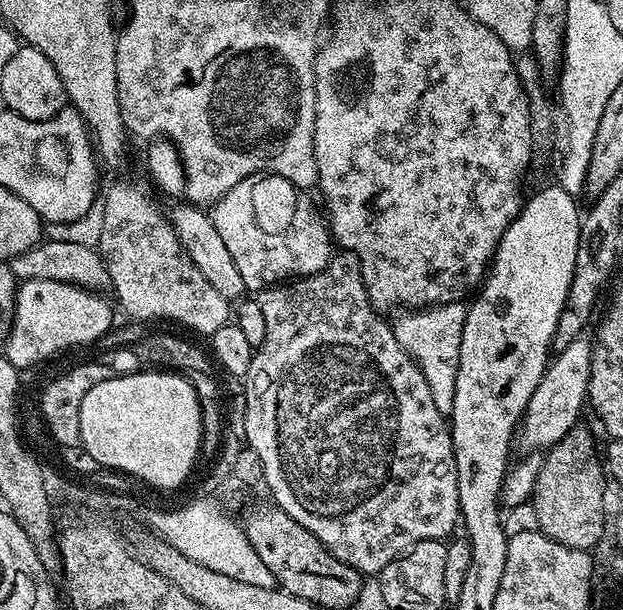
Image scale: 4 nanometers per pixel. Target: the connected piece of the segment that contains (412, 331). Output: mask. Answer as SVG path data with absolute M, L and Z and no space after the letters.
M454 301L444 305L433 305L418 311L403 311L393 321L395 338L401 343L404 351L411 356L423 372L425 383L429 383L429 392L433 403L445 415L453 407L453 391L457 383L457 363L461 351L461 331L465 327L467 305L463 301Z

